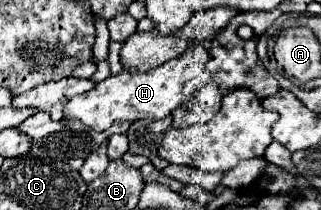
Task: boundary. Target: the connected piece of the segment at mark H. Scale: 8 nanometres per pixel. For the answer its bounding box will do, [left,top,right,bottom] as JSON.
[65,43,207,131]

